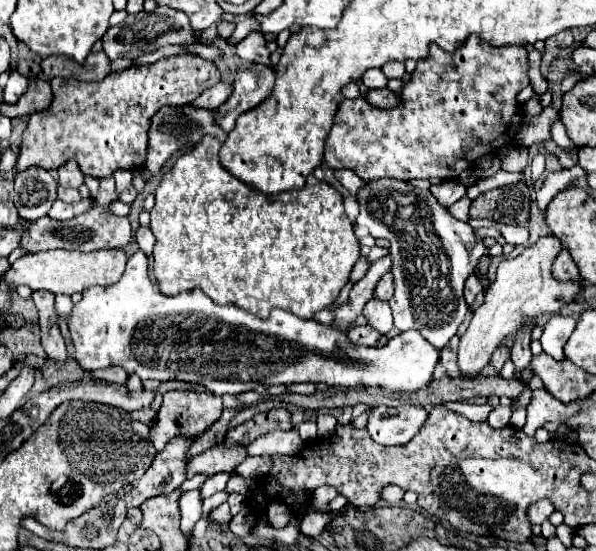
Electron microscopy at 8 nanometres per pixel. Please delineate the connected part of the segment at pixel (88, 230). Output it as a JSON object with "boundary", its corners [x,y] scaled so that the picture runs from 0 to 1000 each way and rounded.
{"boundary":[[[188,319],[168,323],[168,345],[154,359],[154,377],[148,385],[141,385],[121,399],[111,399],[111,403],[97,403],[81,392],[54,403],[50,410],[44,410],[34,446],[47,457],[70,457],[70,454],[91,454],[91,450],[134,454],[134,457],[154,457],[154,454],[168,454],[168,450],[208,450],[221,436],[221,414],[218,414],[215,396],[185,388],[181,377],[191,363],[198,363],[191,323]]]}

